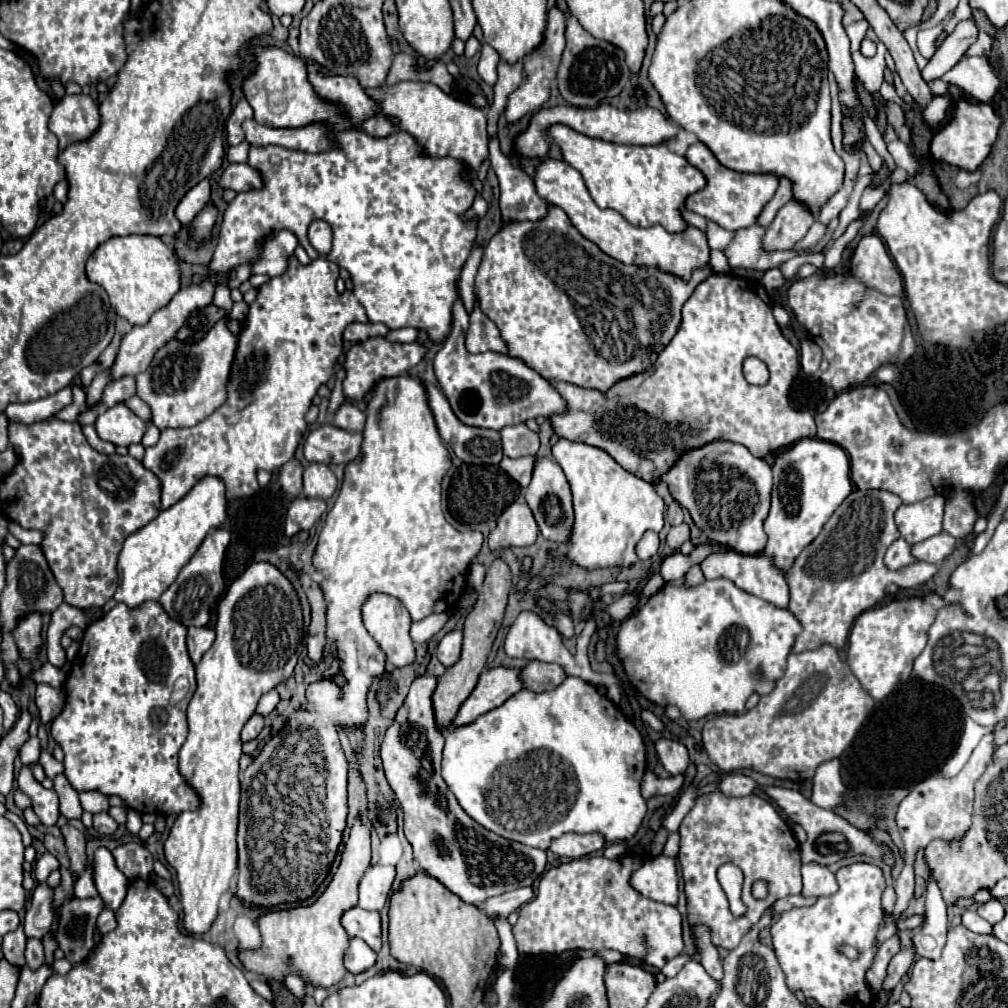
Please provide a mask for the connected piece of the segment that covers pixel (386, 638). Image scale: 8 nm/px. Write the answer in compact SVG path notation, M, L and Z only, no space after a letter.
M386 594L372 595L365 603L363 621L393 665L401 667L415 659L415 647L409 637L411 617L401 601Z

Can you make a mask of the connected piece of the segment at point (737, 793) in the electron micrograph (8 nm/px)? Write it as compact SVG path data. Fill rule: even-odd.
M727 775L719 781L717 791L721 791L727 797L743 797L743 795L751 795L755 791L755 781L747 775Z

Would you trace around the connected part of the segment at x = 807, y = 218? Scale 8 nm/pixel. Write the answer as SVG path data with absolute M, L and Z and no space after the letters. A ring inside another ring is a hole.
M791 199L783 205L767 227L767 235L763 239L765 249L791 249L799 239L805 237L807 229L815 223L815 213L801 203L799 199Z

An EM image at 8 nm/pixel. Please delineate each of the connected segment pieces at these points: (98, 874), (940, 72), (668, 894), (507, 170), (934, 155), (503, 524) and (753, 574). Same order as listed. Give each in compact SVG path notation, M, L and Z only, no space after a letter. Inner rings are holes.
M109 849L95 851L95 887L99 891L99 897L105 901L105 905L113 911L123 903L127 895L129 879L115 867Z
M973 17L957 23L953 33L947 35L943 45L935 51L927 67L921 71L921 77L925 81L943 77L963 57L963 53L977 41L977 35L979 35L979 27Z
M655 857L645 861L639 869L633 871L629 879L631 887L647 899L675 905L679 897L679 879L677 865L671 857Z
M489 141L489 159L491 167L497 173L501 187L501 213L505 221L525 221L525 219L541 219L547 213L547 203L539 197L535 189L535 181L511 165L511 161L499 151L499 141Z
M963 91L959 101L955 103L955 107L951 109L951 115L945 121L945 125L941 125L933 133L933 139L929 145L932 160L943 161L968 171L976 170L983 163L983 159L989 155L991 145L997 139L999 125L1001 125L1001 117L997 115L997 111L991 105L987 105Z
M513 503L497 519L495 529L489 533L489 551L503 547L525 547L537 539L537 523L527 503Z
M731 549L713 551L711 555L705 557L705 561L701 561L701 571L703 571L705 579L725 577L725 579L733 581L737 587L741 587L743 591L753 593L765 601L771 601L777 607L787 607L787 603L789 603L789 587L783 577L783 571L775 565L775 559L769 555L741 555Z

